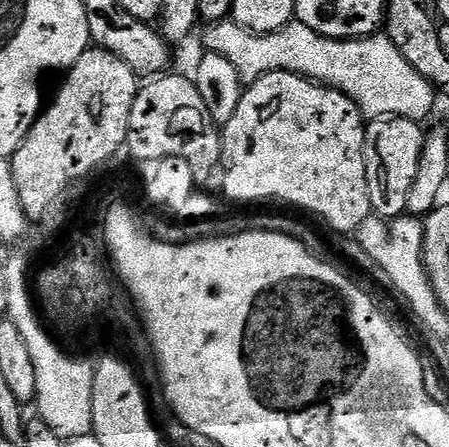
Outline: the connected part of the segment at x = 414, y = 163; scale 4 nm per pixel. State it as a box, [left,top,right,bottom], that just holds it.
[366,118,426,218]

